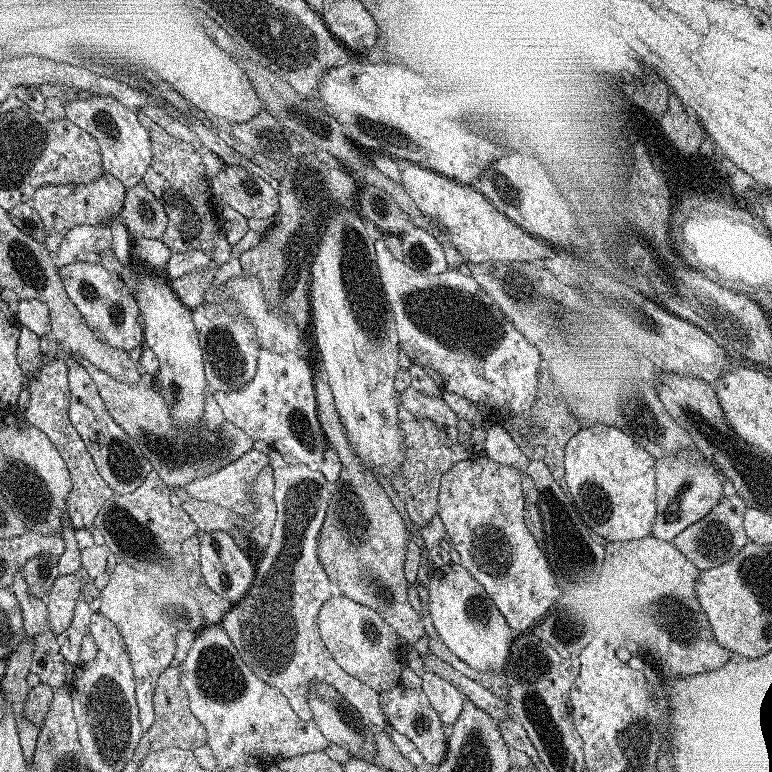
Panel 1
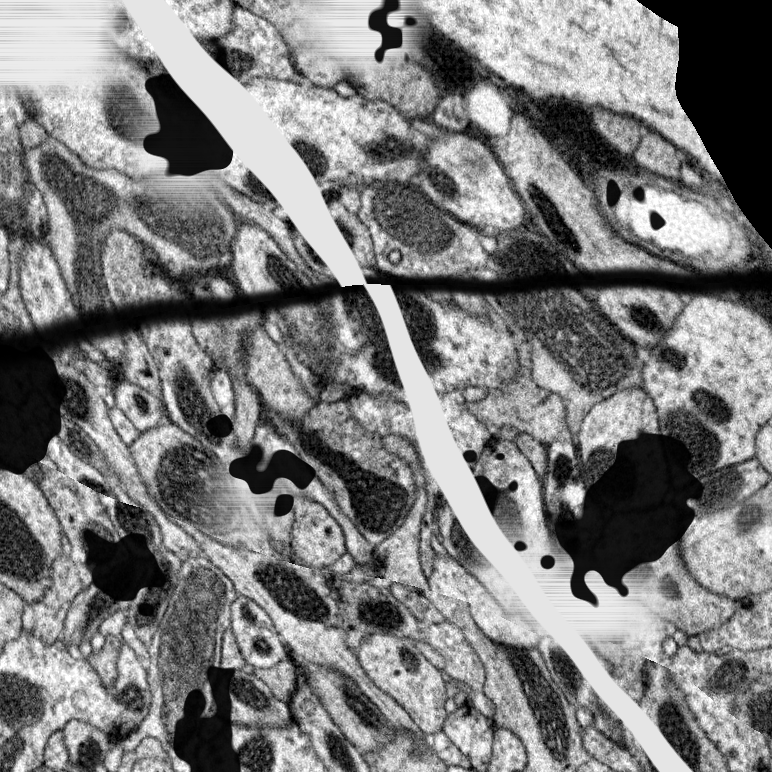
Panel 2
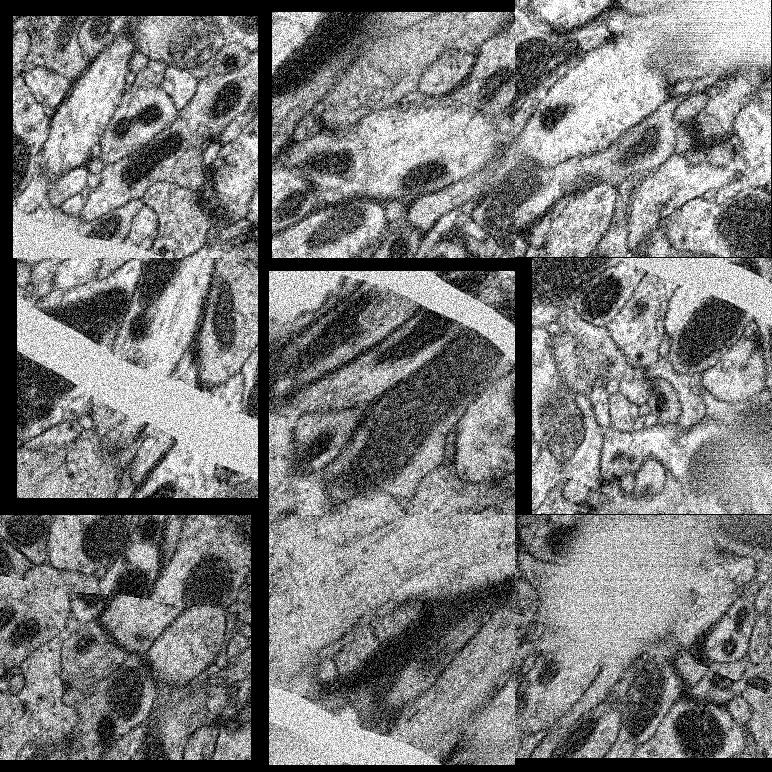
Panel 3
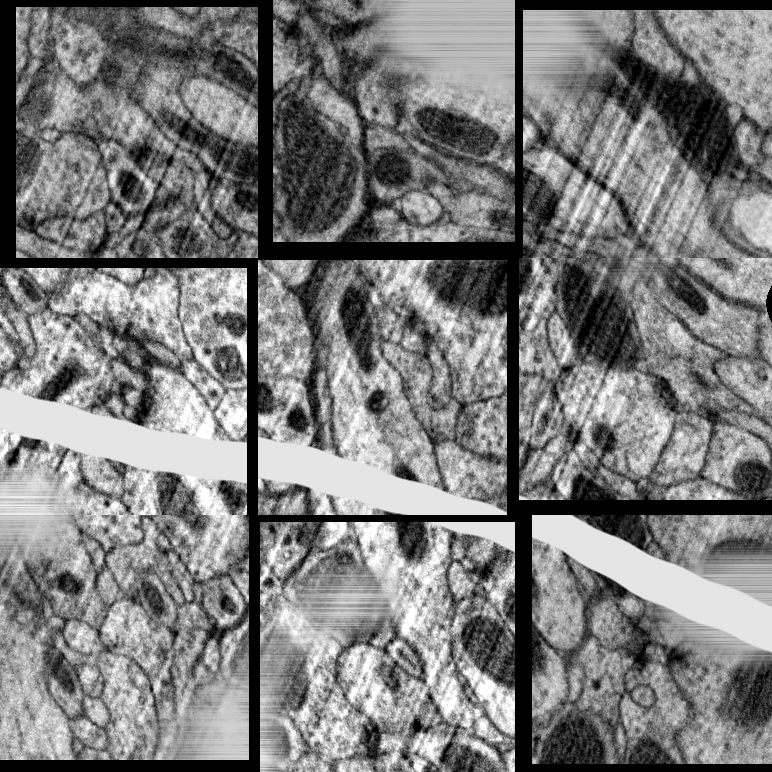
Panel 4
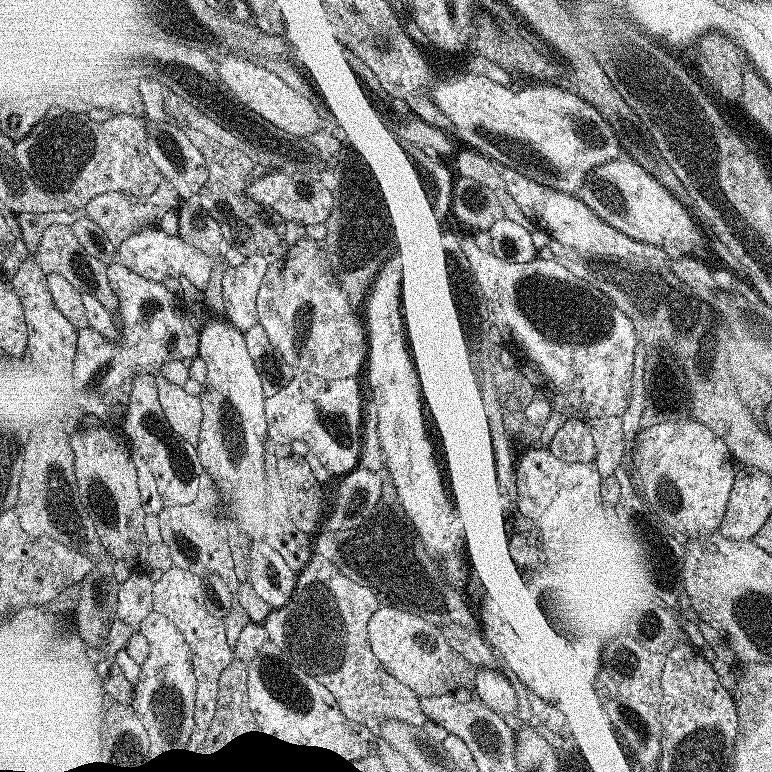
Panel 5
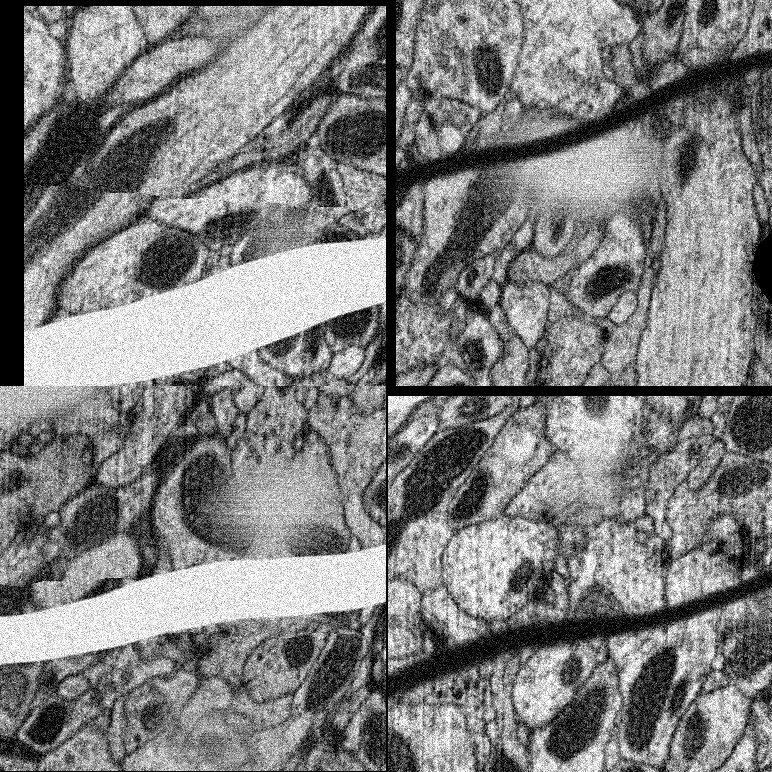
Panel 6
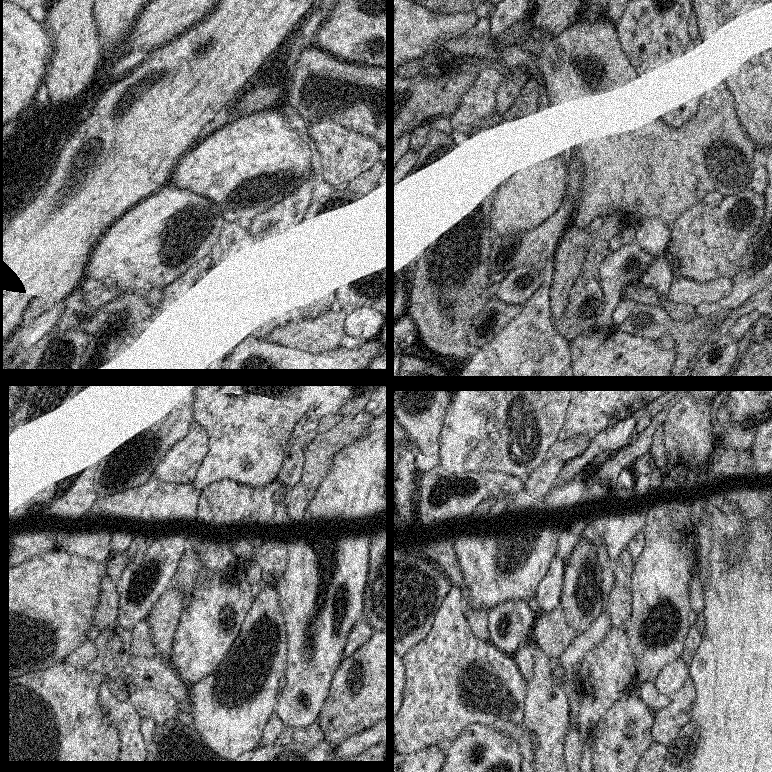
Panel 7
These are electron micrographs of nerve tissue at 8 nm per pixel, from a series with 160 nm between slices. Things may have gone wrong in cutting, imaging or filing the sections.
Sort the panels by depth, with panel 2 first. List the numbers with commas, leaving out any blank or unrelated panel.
2, 3, 1, 5, 4, 7, 6

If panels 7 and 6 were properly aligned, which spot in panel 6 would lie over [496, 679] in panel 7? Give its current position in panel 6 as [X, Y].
[466, 320]

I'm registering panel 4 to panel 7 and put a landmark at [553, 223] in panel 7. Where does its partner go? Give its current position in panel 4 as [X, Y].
[223, 151]

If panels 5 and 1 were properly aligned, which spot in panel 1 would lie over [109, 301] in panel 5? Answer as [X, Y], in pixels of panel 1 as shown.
[54, 298]

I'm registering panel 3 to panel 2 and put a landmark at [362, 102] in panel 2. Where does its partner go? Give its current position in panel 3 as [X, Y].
[405, 115]

